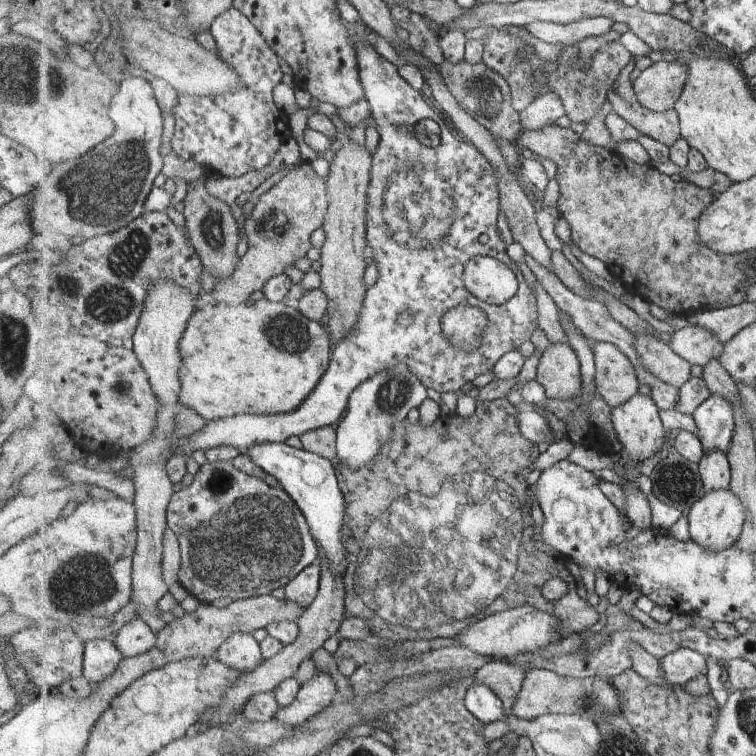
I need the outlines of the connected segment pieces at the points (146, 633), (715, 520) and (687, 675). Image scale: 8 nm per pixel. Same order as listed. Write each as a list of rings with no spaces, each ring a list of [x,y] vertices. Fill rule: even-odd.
[[[132,619],[112,635],[125,658],[138,657],[157,646],[158,632],[143,619]]]
[[[731,489],[706,492],[705,496],[690,509],[688,530],[690,538],[712,552],[725,552],[733,549],[743,532],[745,524],[745,506],[739,496],[735,496]]]
[[[681,647],[660,658],[659,666],[663,668],[661,672],[665,674],[665,682],[670,685],[684,686],[709,670],[705,655],[689,647]]]

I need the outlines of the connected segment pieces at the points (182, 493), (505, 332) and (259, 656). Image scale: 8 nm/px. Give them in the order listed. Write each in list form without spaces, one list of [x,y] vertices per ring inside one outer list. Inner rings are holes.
[[[207,461],[193,478],[191,486],[182,487],[180,491],[174,492],[168,508],[168,527],[177,534],[182,545],[179,582],[188,591],[188,594],[196,597],[199,602],[207,600],[207,603],[213,603],[215,600],[213,590],[217,592],[217,596],[229,596],[227,590],[233,590],[233,588],[239,590],[239,586],[247,588],[247,596],[251,597],[263,595],[263,592],[273,592],[275,588],[287,586],[292,578],[319,560],[318,543],[311,534],[309,522],[300,506],[283,487],[272,487],[267,484],[267,481],[248,475],[239,470],[233,461]],[[193,548],[205,548],[205,562],[211,560],[213,566],[217,566],[217,560],[221,558],[221,568],[225,566],[225,570],[231,572],[233,588],[229,588],[227,578],[221,584],[203,580],[193,568]]]
[[[358,37],[359,42],[359,56],[363,58],[363,86],[365,86],[365,90],[367,90],[367,100],[369,100],[369,104],[371,104],[371,108],[373,108],[373,118],[377,122],[377,130],[381,132],[381,144],[379,144],[379,148],[377,148],[377,152],[375,152],[375,156],[373,156],[373,184],[371,184],[371,206],[368,206],[368,215],[367,215],[367,228],[368,228],[368,238],[370,244],[370,255],[373,256],[373,260],[376,263],[376,268],[378,269],[378,279],[377,282],[371,286],[366,294],[365,302],[363,303],[363,308],[361,312],[359,312],[359,320],[357,320],[357,324],[355,324],[355,328],[351,330],[351,334],[349,336],[345,336],[345,340],[341,340],[339,344],[334,344],[334,350],[332,353],[332,358],[330,362],[329,368],[326,370],[326,374],[323,374],[323,378],[319,381],[318,386],[309,394],[309,397],[306,398],[305,401],[302,402],[302,405],[299,406],[297,410],[293,410],[293,412],[285,413],[285,414],[275,414],[275,415],[259,415],[259,414],[241,414],[237,416],[229,416],[227,418],[221,418],[219,420],[208,421],[208,423],[196,434],[193,434],[189,437],[189,440],[183,446],[175,446],[173,448],[173,452],[171,452],[171,458],[173,456],[187,456],[191,457],[194,451],[202,451],[204,453],[207,450],[211,450],[212,448],[219,448],[219,446],[234,446],[235,448],[240,448],[245,450],[247,448],[251,448],[251,446],[255,446],[255,444],[265,444],[265,442],[273,442],[273,443],[283,443],[287,438],[291,438],[291,436],[300,437],[302,434],[306,432],[323,428],[326,426],[333,426],[335,422],[340,422],[340,420],[346,414],[345,410],[348,409],[350,396],[353,394],[354,390],[359,388],[363,382],[369,380],[369,378],[373,378],[375,374],[379,374],[379,372],[383,372],[383,370],[389,370],[389,368],[395,368],[399,364],[407,364],[413,372],[415,372],[415,376],[425,384],[427,388],[433,388],[437,392],[441,394],[445,394],[445,392],[451,392],[457,390],[461,390],[467,382],[473,382],[477,376],[481,374],[485,374],[488,370],[493,370],[495,365],[507,354],[508,352],[513,352],[513,350],[519,350],[521,348],[521,344],[523,342],[529,341],[531,338],[531,334],[533,332],[537,332],[539,329],[539,312],[538,312],[538,300],[536,299],[536,295],[533,295],[531,292],[531,287],[527,284],[527,280],[525,280],[525,275],[521,272],[521,268],[519,268],[519,263],[515,260],[512,260],[507,256],[507,242],[505,240],[501,240],[501,236],[499,236],[499,228],[497,228],[497,218],[499,218],[499,178],[497,178],[497,174],[495,174],[495,168],[493,168],[493,164],[488,158],[485,158],[483,154],[481,154],[481,150],[477,148],[471,142],[465,142],[465,140],[461,140],[457,134],[455,134],[455,128],[449,128],[449,124],[439,116],[436,110],[431,108],[431,103],[424,97],[421,90],[415,90],[409,82],[405,82],[403,78],[401,78],[401,74],[397,71],[397,67],[389,60],[382,58],[375,51],[374,46],[367,46],[367,42],[361,41]],[[423,119],[431,119],[435,121],[438,126],[441,128],[441,136],[437,145],[429,146],[427,144],[423,144],[417,136],[415,136],[415,132],[413,130],[407,130],[407,128],[403,128],[401,130],[401,126],[413,126],[419,122],[419,120]],[[477,256],[488,256],[495,257],[497,260],[501,260],[501,262],[505,262],[513,272],[517,275],[519,280],[519,292],[511,298],[511,300],[507,300],[505,304],[502,305],[492,305],[487,304],[487,302],[483,302],[483,300],[479,300],[477,296],[473,296],[467,288],[465,288],[465,282],[463,282],[463,276],[465,274],[465,266],[471,258],[477,258]],[[465,304],[465,306],[475,306],[481,308],[485,314],[487,314],[489,318],[489,324],[487,324],[487,332],[486,337],[483,342],[481,342],[481,346],[479,346],[478,350],[475,352],[465,352],[455,350],[455,346],[445,338],[445,334],[443,334],[443,328],[441,328],[441,318],[443,318],[443,314],[445,312],[449,312],[449,310],[453,310],[453,308]],[[403,314],[407,314],[409,316],[409,322],[407,322],[407,326],[405,324],[401,324],[399,322],[399,318],[403,316]]]
[[[237,632],[218,650],[217,658],[239,672],[254,671],[265,659],[260,642],[252,634]]]

